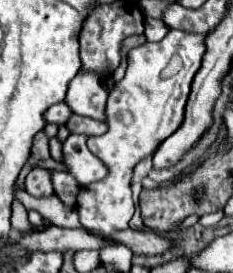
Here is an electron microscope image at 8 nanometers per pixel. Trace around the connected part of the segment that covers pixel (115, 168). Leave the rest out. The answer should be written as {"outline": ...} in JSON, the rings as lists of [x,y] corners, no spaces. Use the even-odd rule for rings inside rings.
{"outline":[[[170,28],[162,42],[146,42],[144,46],[130,50],[126,74],[108,94],[104,108],[108,130],[102,136],[86,138],[88,150],[106,164],[108,176],[100,182],[92,182],[90,186],[80,186],[76,208],[84,228],[102,234],[114,234],[128,228],[136,210],[132,200],[134,166],[150,156],[158,142],[166,140],[182,124],[190,84],[206,52],[206,38],[208,34]]]}

